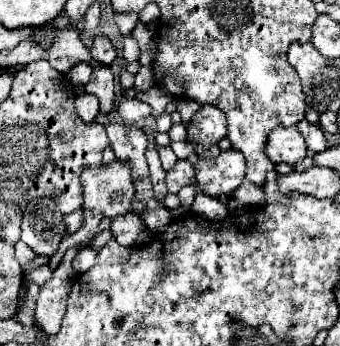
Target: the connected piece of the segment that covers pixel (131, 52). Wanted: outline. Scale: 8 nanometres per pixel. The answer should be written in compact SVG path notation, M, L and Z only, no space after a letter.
M126 36L124 38L123 55L127 63L139 61L140 49L134 37Z

